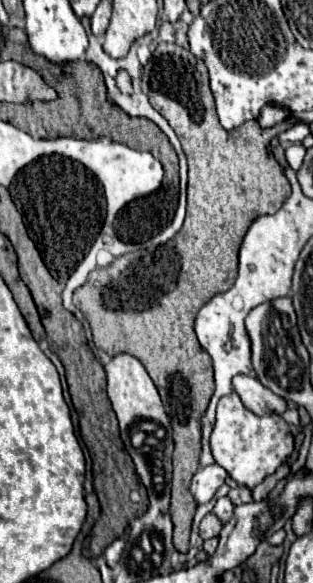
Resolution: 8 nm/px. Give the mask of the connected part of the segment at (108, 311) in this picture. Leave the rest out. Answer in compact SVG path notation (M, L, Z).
M160 43L150 59L148 65L150 77L150 103L152 107L170 123L176 131L182 149L188 157L188 183L186 221L184 227L172 237L174 245L156 247L154 253L144 257L144 251L132 251L124 257L118 257L108 267L98 267L94 271L120 271L120 273L90 273L88 281L74 291L74 305L80 307L84 317L90 323L94 343L98 349L104 349L108 355L130 353L136 357L148 371L150 379L154 381L164 409L172 423L172 437L174 437L174 477L172 477L172 503L170 513L174 521L174 547L182 553L188 551L190 539L190 525L196 511L196 501L190 493L190 479L200 469L200 417L208 407L208 401L214 393L214 373L212 373L212 359L202 349L194 333L194 317L204 303L208 303L216 293L228 291L238 275L238 249L240 243L252 225L252 221L266 213L276 213L284 201L290 197L290 183L274 159L270 151L270 139L278 135L286 125L276 125L270 129L262 129L256 119L246 121L234 133L226 133L222 129L216 109L214 97L208 85L208 73L204 61L198 61L188 49L176 43Z

